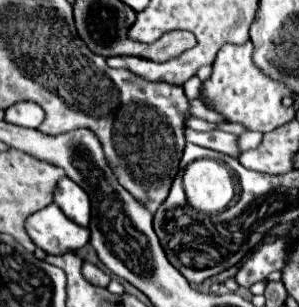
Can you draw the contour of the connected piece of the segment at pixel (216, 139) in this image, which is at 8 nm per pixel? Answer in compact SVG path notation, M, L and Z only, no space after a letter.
M191 128L185 130L185 140L187 142L193 142L193 144L199 144L199 146L205 146L205 148L213 148L217 152L223 152L223 154L229 154L229 156L239 156L237 152L237 136L231 136L227 132L219 132L219 130L213 130L213 132L195 132Z

